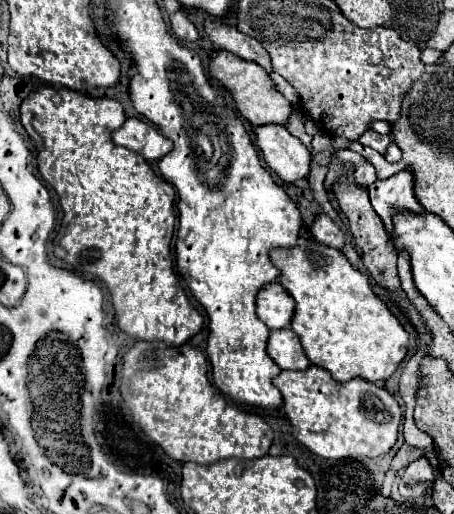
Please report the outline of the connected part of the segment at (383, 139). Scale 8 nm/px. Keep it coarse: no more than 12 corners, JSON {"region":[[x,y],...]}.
{"region":[[368,130],[360,136],[362,146],[386,152],[390,136]]}

